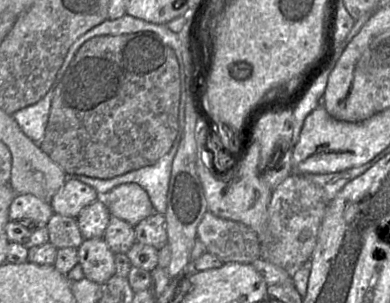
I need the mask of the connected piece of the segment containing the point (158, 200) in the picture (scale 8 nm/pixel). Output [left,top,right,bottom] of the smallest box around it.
[67,134,180,214]

